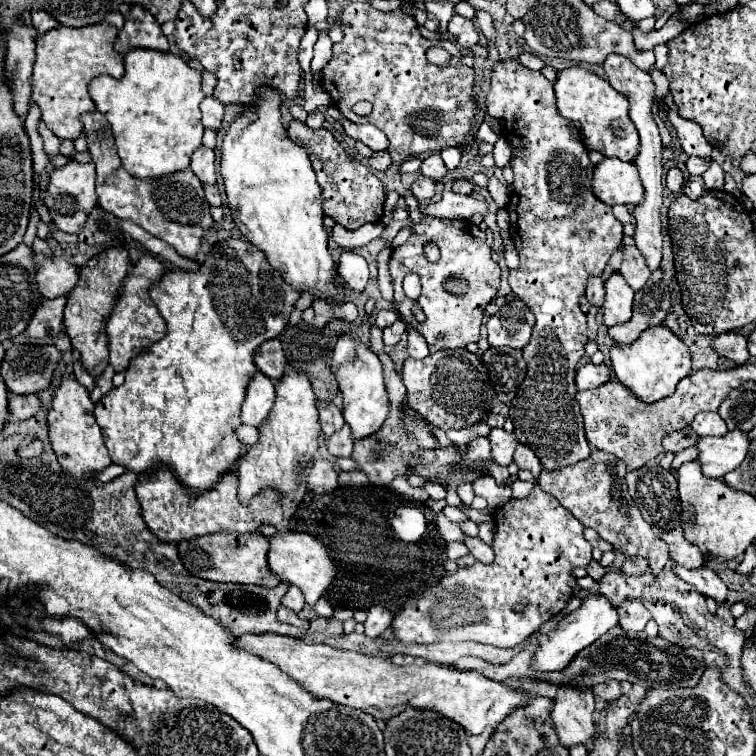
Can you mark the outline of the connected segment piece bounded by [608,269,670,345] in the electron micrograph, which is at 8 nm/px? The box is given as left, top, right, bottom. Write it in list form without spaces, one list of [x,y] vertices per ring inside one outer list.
[[[662,271],[650,275],[644,289],[640,289],[634,295],[634,315],[628,323],[616,325],[608,329],[608,337],[616,345],[628,345],[634,343],[640,333],[648,327],[660,325],[670,311],[670,293],[668,287],[662,283]]]

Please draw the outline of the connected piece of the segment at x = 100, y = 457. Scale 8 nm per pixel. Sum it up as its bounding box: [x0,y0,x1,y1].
[48,373,112,477]

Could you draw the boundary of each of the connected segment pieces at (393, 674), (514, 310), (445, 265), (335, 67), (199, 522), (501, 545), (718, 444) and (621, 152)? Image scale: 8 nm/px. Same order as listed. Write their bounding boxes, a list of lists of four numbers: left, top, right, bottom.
[[234,635,530,735],[486,299,534,349],[390,215,500,353],[320,3,476,163],[134,467,282,541],[392,485,592,647],[696,431,748,479],[554,65,640,161]]

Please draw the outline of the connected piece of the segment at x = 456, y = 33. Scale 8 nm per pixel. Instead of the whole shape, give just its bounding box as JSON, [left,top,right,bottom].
[448,15,478,49]

